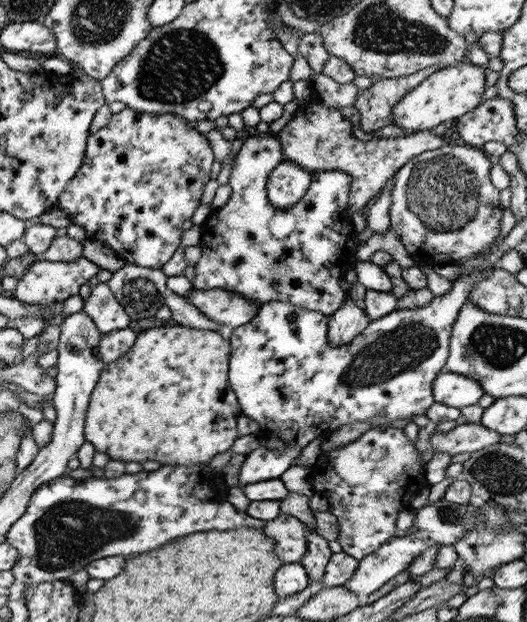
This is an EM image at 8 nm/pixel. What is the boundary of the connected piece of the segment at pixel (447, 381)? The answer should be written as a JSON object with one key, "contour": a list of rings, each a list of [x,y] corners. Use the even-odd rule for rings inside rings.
{"contour":[[[445,370],[439,372],[432,387],[435,403],[459,409],[478,404],[479,398],[484,394],[478,380]]]}

